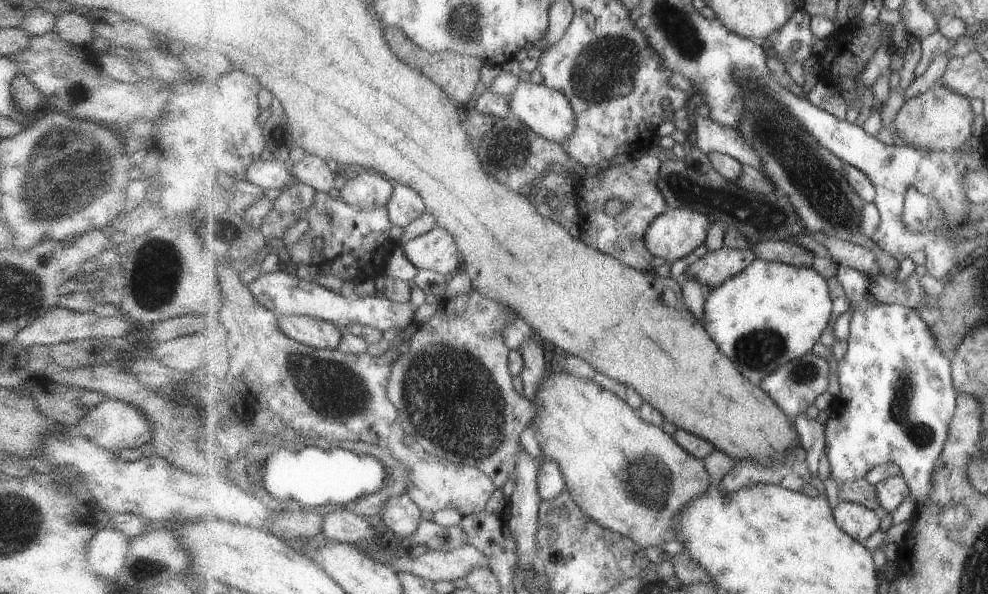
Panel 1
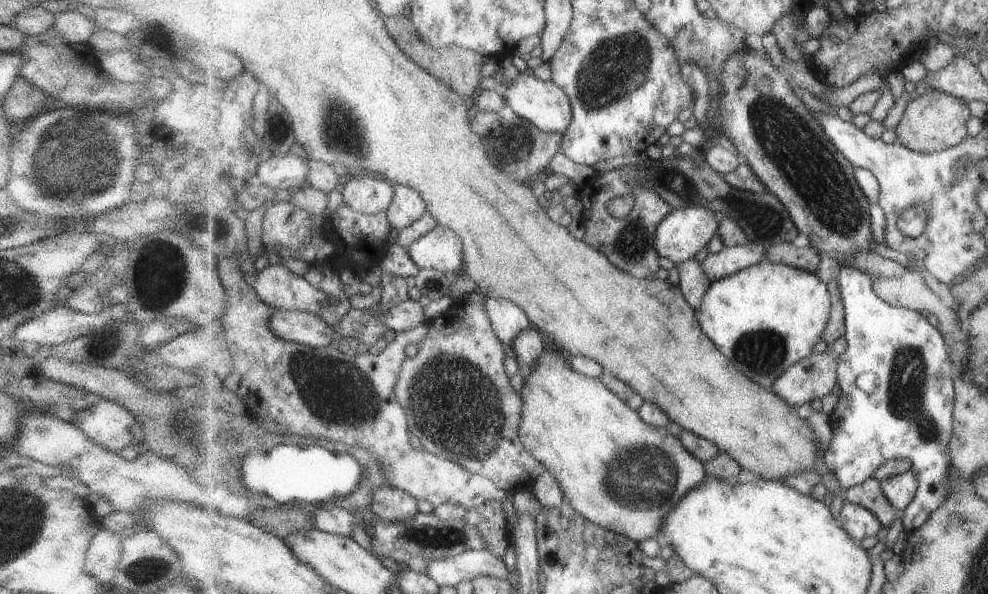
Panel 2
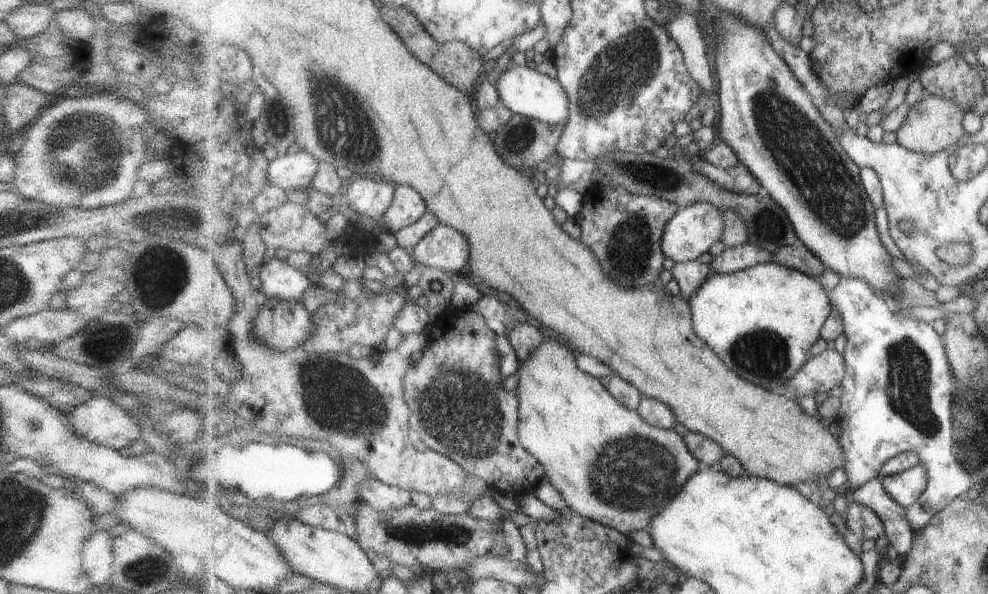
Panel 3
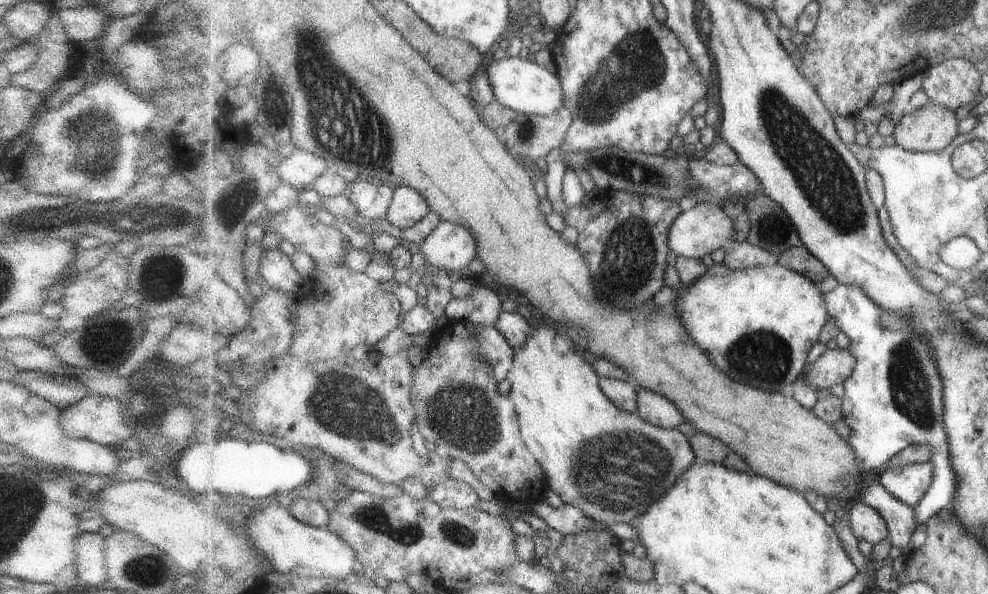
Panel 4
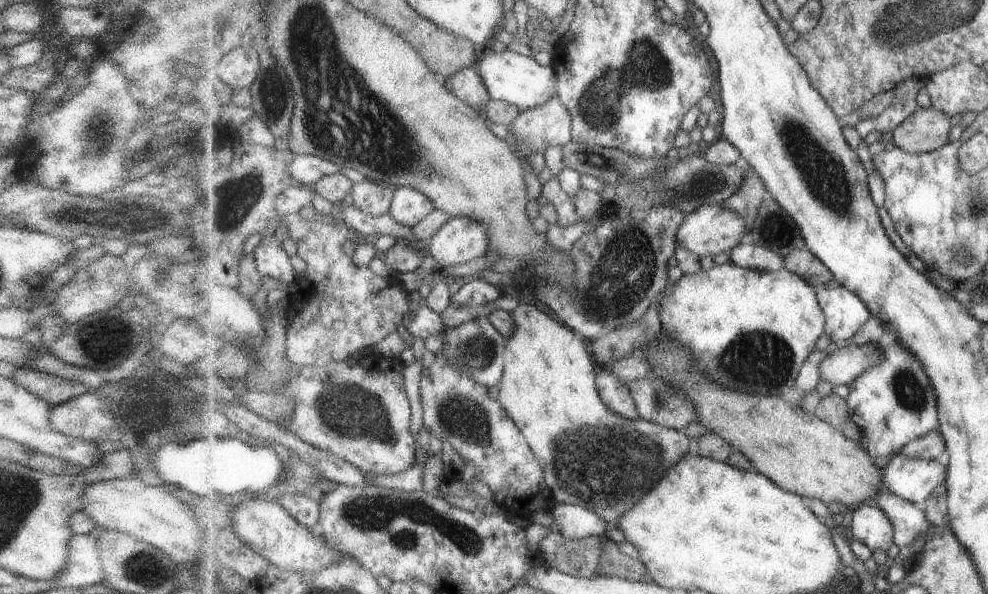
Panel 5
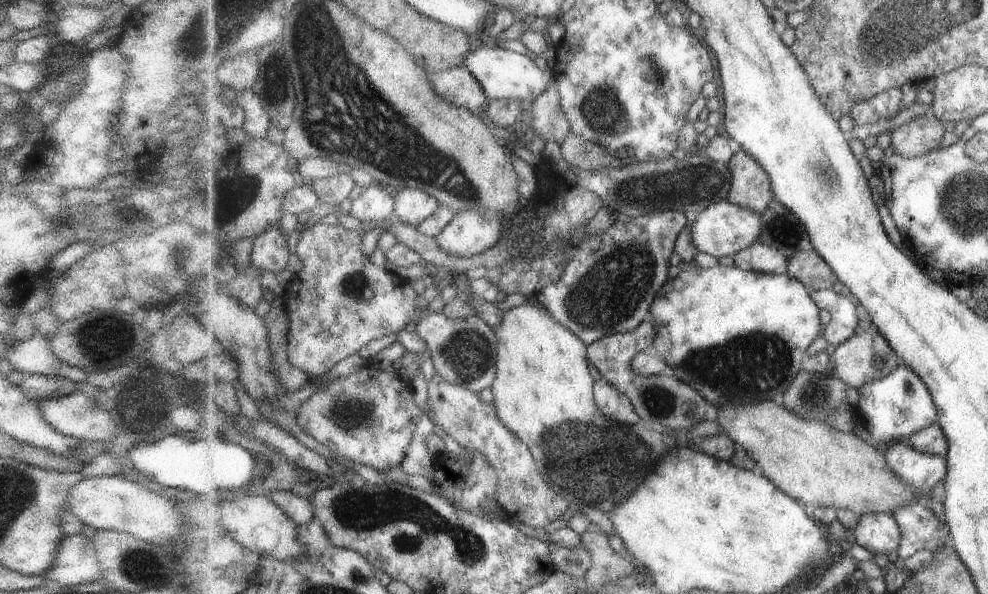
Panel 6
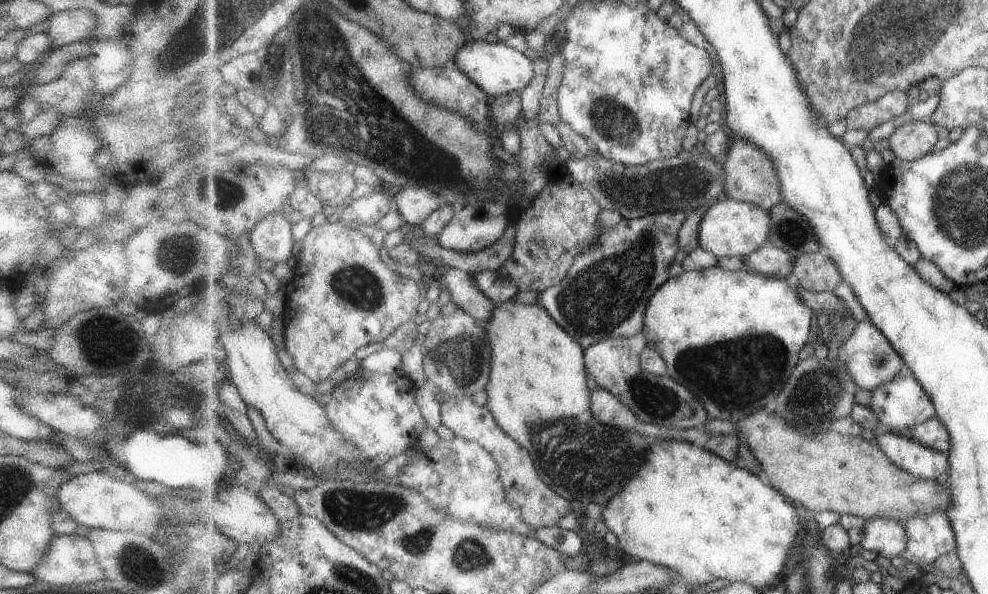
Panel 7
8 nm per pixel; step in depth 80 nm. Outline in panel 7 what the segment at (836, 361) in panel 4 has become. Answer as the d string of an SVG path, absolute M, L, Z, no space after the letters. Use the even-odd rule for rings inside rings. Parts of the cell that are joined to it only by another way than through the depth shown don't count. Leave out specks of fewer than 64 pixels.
M870 318L861 321L853 334L845 341L838 352L838 356L847 365L851 378L861 389L872 391L882 384L893 380L897 375L903 375L908 371L906 361L895 350L894 345L887 340L887 337L875 326Z

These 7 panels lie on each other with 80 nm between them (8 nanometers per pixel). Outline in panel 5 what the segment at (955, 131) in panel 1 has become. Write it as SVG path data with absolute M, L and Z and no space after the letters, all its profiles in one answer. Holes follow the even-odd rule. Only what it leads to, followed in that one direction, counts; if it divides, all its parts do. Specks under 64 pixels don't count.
M933 106L918 108L893 132L895 146L910 153L928 153L950 142L950 116Z

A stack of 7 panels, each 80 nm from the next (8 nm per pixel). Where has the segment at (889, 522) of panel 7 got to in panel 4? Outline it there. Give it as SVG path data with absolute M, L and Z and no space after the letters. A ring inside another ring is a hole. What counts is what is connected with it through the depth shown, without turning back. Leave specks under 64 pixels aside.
M857 502L851 508L848 524L858 541L869 541L879 544L889 536L889 529L883 515L872 506Z

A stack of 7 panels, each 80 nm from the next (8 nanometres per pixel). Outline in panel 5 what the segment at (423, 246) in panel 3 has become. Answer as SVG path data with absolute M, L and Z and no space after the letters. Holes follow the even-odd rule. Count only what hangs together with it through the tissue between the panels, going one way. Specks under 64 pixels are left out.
M451 217L427 241L426 252L439 268L486 256L489 248L489 234L483 224L471 218Z

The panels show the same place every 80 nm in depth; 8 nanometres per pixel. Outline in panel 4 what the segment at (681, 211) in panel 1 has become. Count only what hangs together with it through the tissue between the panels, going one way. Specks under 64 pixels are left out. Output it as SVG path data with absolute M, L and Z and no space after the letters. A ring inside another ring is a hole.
M703 201L696 203L693 208L683 211L675 220L668 236L670 250L677 257L700 259L707 254L713 254L721 248L730 247L728 244L736 236L736 222L729 216L721 203Z

